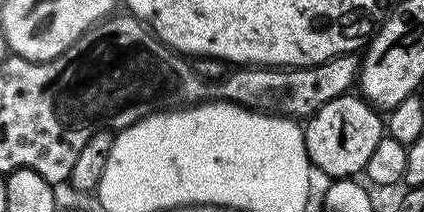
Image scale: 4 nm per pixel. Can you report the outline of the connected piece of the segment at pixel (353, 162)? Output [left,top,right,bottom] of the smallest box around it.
[304,92,384,179]

